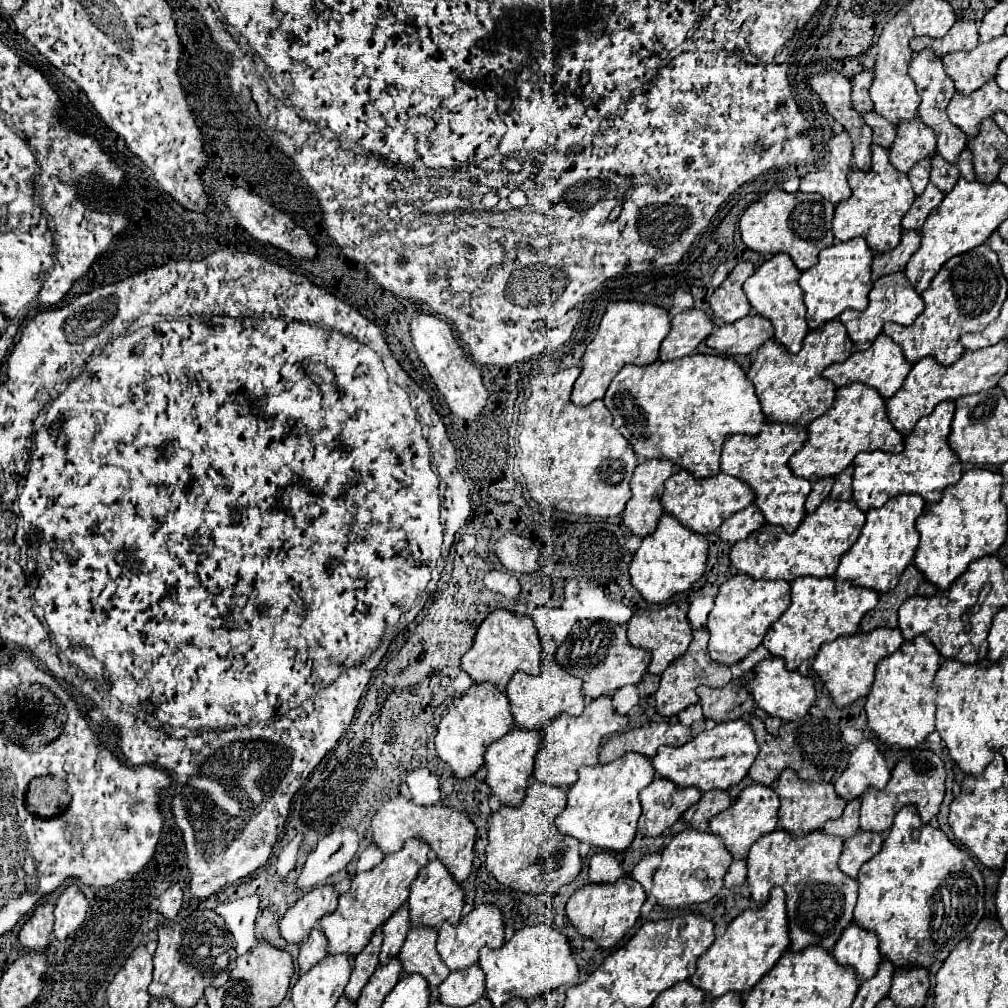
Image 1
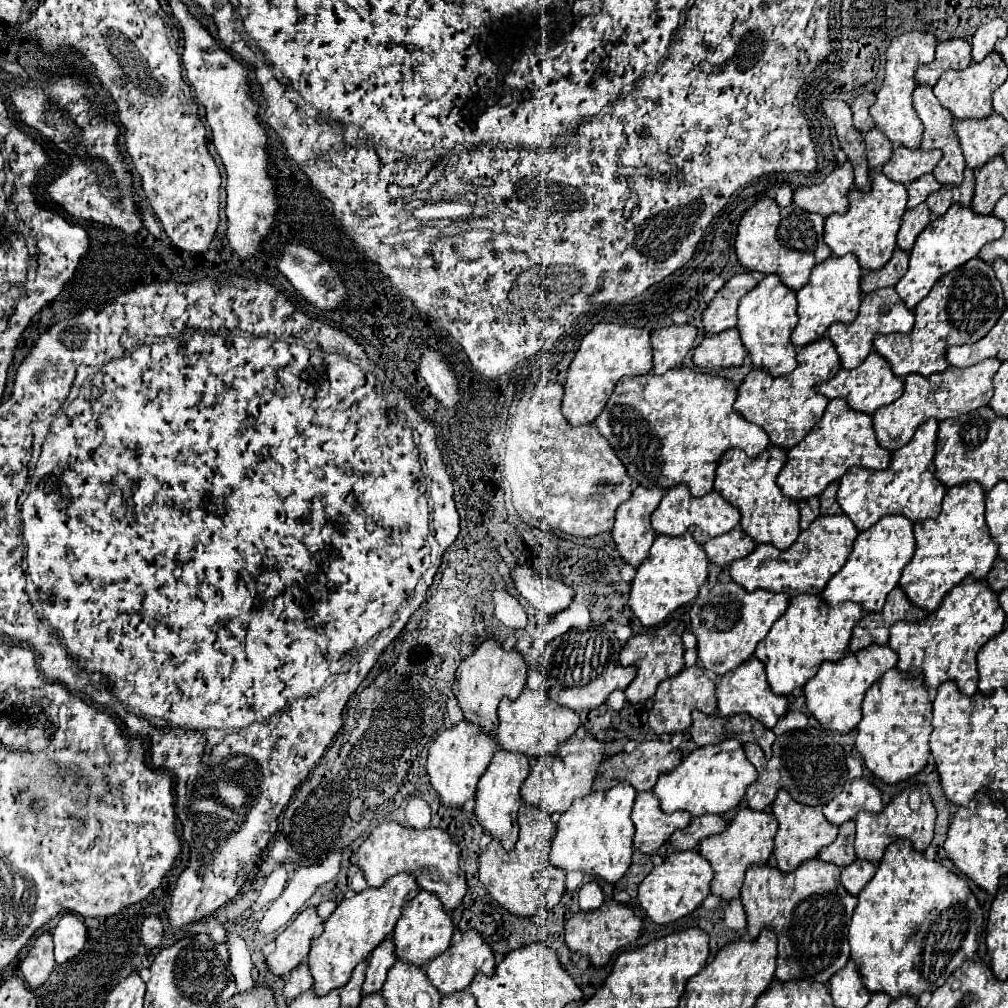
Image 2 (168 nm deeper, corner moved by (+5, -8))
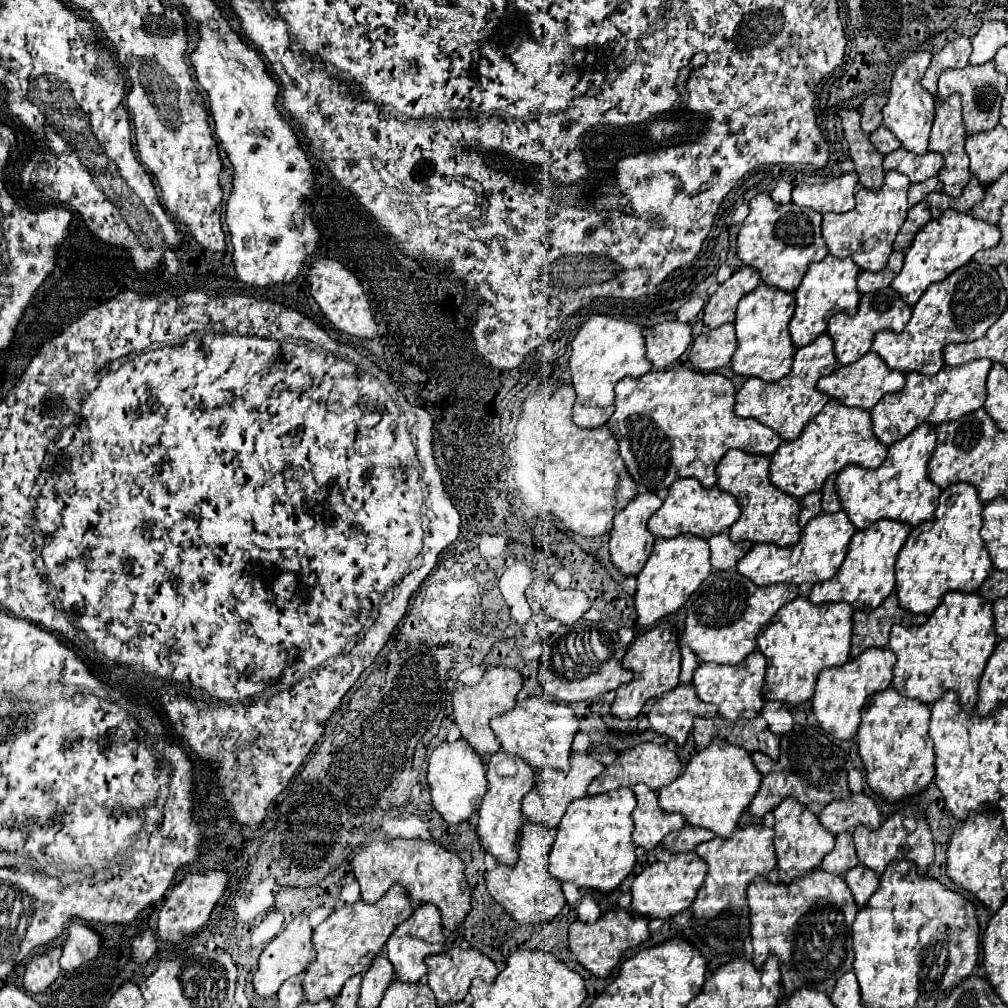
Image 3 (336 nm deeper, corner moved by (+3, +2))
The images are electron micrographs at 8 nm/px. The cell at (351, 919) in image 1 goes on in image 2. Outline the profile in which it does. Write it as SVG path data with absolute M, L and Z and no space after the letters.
M397 873L387 879L381 887L367 887L355 893L349 899L343 899L331 917L325 921L325 931L321 937L313 939L309 951L309 969L315 979L315 993L325 995L335 987L343 987L355 969L355 965L369 957L369 953L395 929L397 919L401 917L401 907L419 893L417 881L413 875Z

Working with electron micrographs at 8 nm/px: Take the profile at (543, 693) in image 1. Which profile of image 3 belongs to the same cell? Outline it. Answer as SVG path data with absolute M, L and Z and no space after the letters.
M527 697L525 701L517 703L515 709L491 719L491 729L495 731L505 753L519 755L533 769L567 771L571 743L579 729L579 721L573 709L565 703L547 703L539 697Z

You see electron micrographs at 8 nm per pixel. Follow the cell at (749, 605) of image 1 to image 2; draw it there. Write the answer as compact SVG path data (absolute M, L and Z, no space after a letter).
M735 581L715 585L705 597L697 597L691 605L691 631L697 637L699 661L707 671L715 675L725 675L727 671L735 669L743 661L747 661L755 647L765 635L769 633L771 625L785 613L789 605L789 595L771 593L765 589L745 591Z

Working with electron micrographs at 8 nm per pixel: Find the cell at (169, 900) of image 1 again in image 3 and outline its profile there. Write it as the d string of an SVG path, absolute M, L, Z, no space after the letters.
M147 929L145 933L141 933L141 937L137 937L133 941L133 961L137 965L145 965L153 955L155 955L155 933L151 929Z

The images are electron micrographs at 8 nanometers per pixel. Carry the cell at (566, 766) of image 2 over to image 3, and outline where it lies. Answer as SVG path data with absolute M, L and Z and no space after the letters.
M571 755L571 769L567 773L563 771L537 771L537 779L533 789L525 795L523 799L523 815L531 821L531 823L539 823L545 825L545 829L557 829L561 817L567 811L567 805L579 797L585 797L589 783L603 771L605 767L601 763L597 763L591 755Z

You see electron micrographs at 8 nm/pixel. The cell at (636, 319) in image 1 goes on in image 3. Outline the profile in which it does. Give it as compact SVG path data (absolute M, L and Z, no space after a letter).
M593 315L573 339L573 353L569 359L571 381L577 393L573 407L573 423L595 429L605 425L613 413L613 389L623 377L641 377L651 369L645 359L645 339L641 327L631 321L619 321L609 315Z

